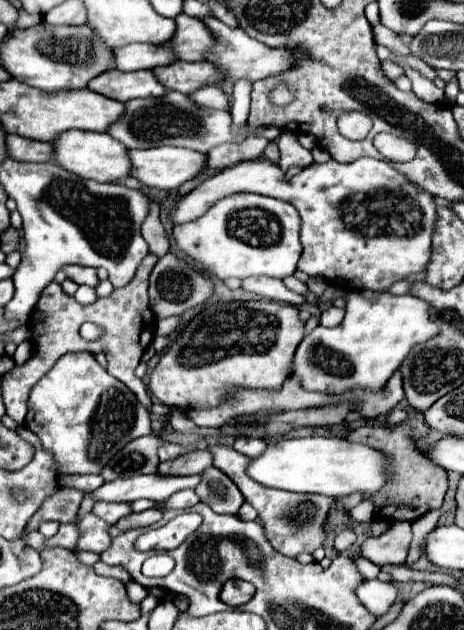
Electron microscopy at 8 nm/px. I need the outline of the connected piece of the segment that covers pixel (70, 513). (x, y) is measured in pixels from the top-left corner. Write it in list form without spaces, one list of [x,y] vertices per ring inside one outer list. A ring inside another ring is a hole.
[[[68,487],[58,489],[52,497],[48,497],[44,501],[40,511],[36,511],[36,515],[28,521],[28,525],[22,531],[22,537],[36,531],[42,521],[58,521],[58,523],[74,521],[74,515],[80,509],[82,497],[84,497],[84,493],[78,489],[68,489]]]

